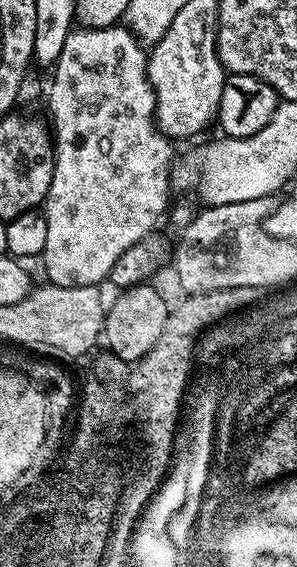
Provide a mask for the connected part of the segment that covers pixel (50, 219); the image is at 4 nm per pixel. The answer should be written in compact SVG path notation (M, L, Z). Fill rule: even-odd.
M73 27L51 72L48 108L52 111L50 127L57 166L42 205L46 218L46 246L42 253L44 272L47 279L58 286L100 286L107 281L114 262L118 262L134 242L149 235L160 215L169 211L173 141L156 125L156 92L148 80L148 52L131 28Z

